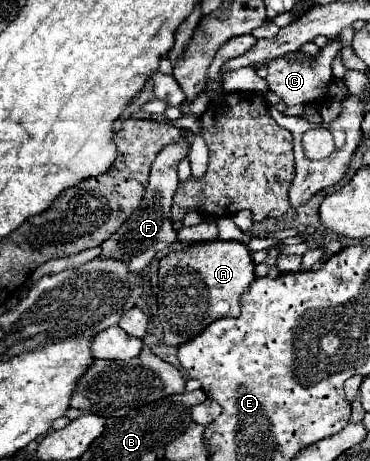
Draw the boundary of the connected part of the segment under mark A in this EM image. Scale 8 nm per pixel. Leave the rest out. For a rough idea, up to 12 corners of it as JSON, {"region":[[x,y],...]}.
{"region":[[210,241],[158,269],[164,341],[240,315],[250,249]]}

